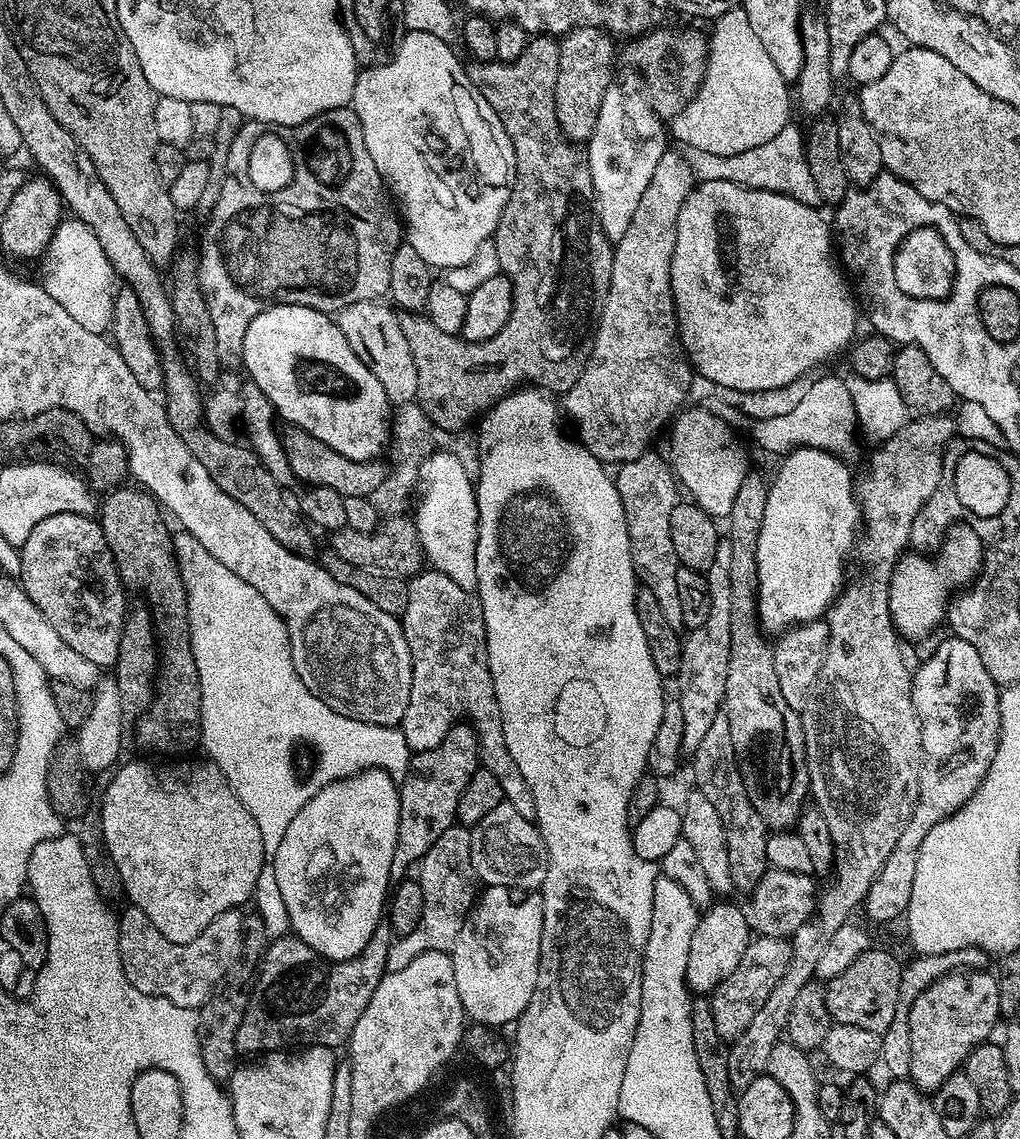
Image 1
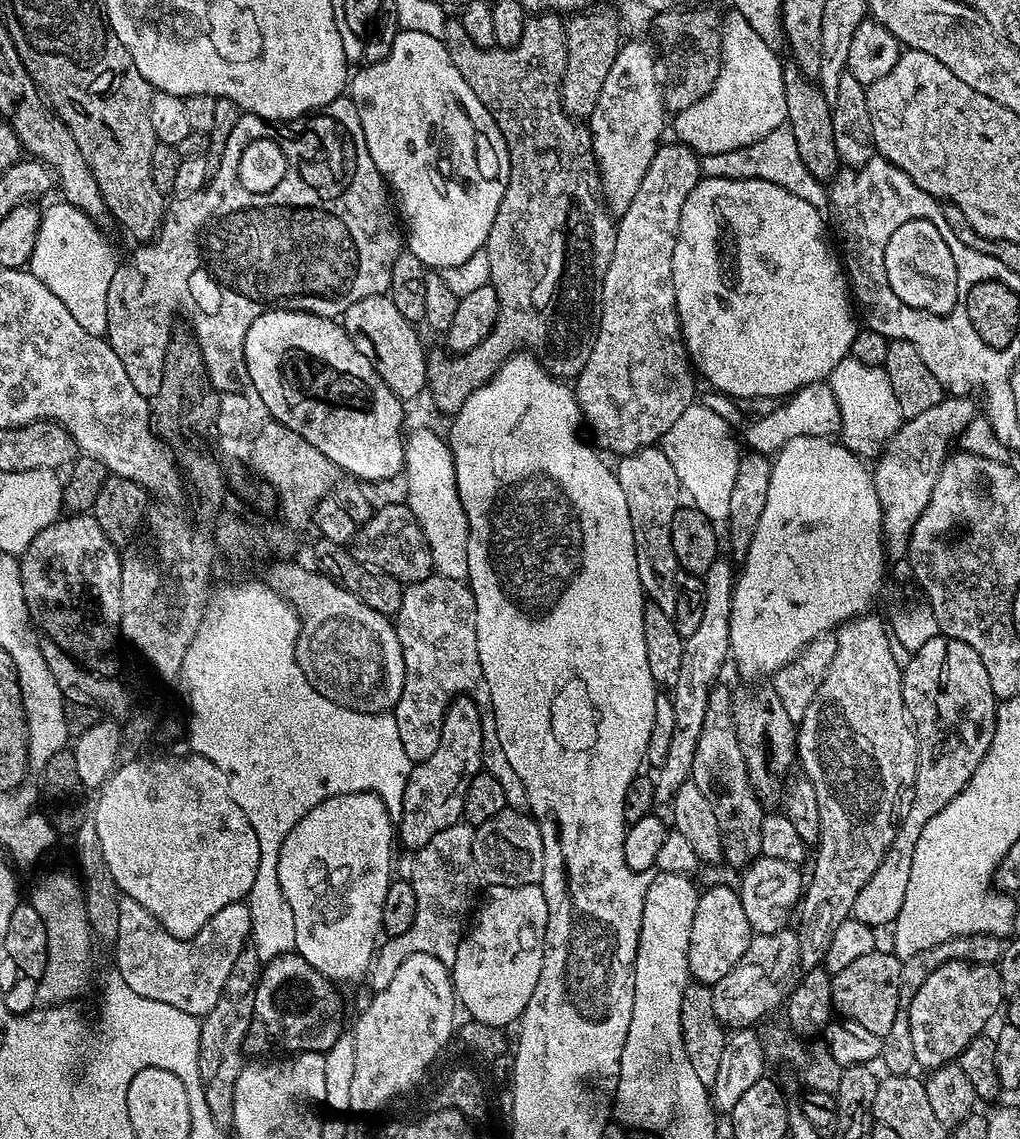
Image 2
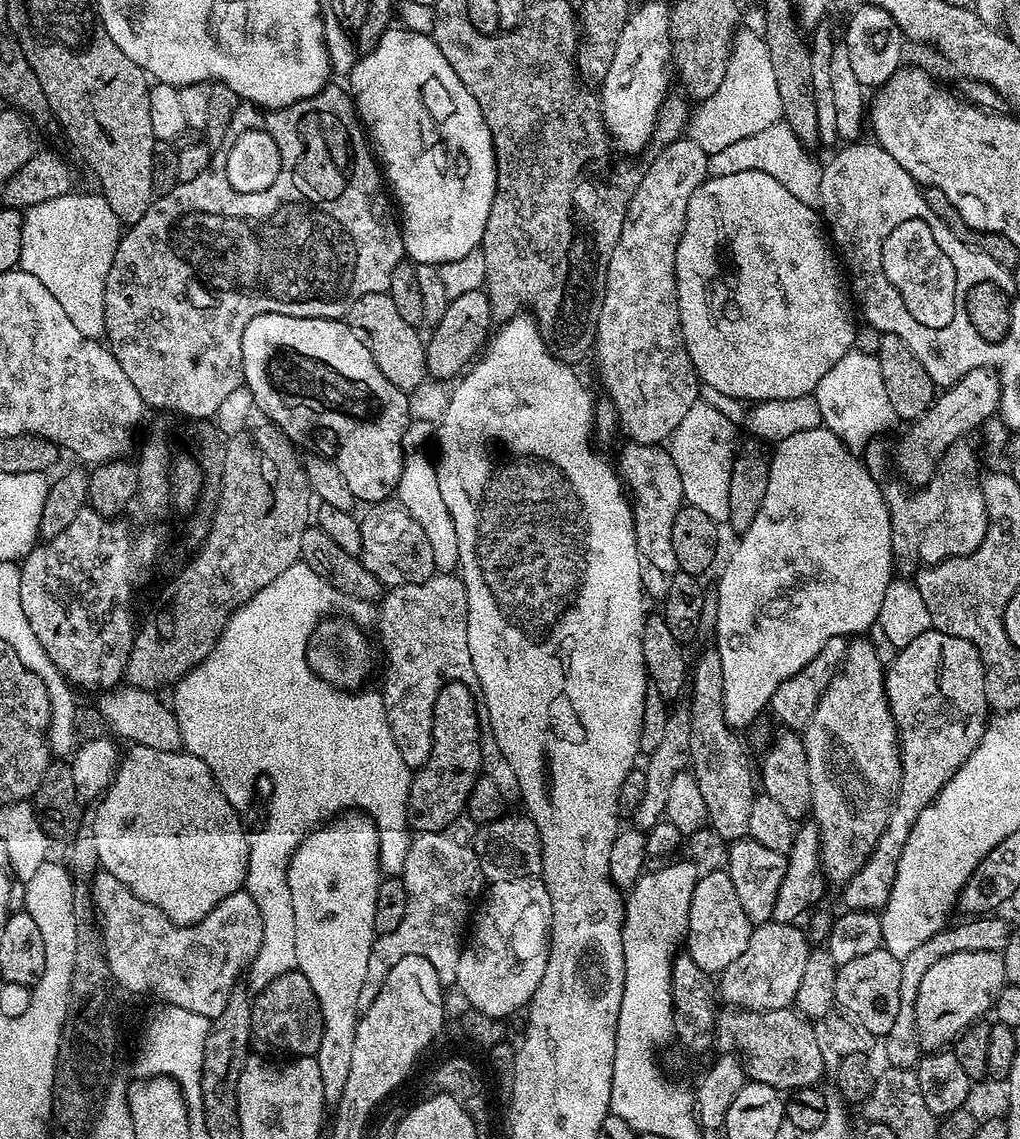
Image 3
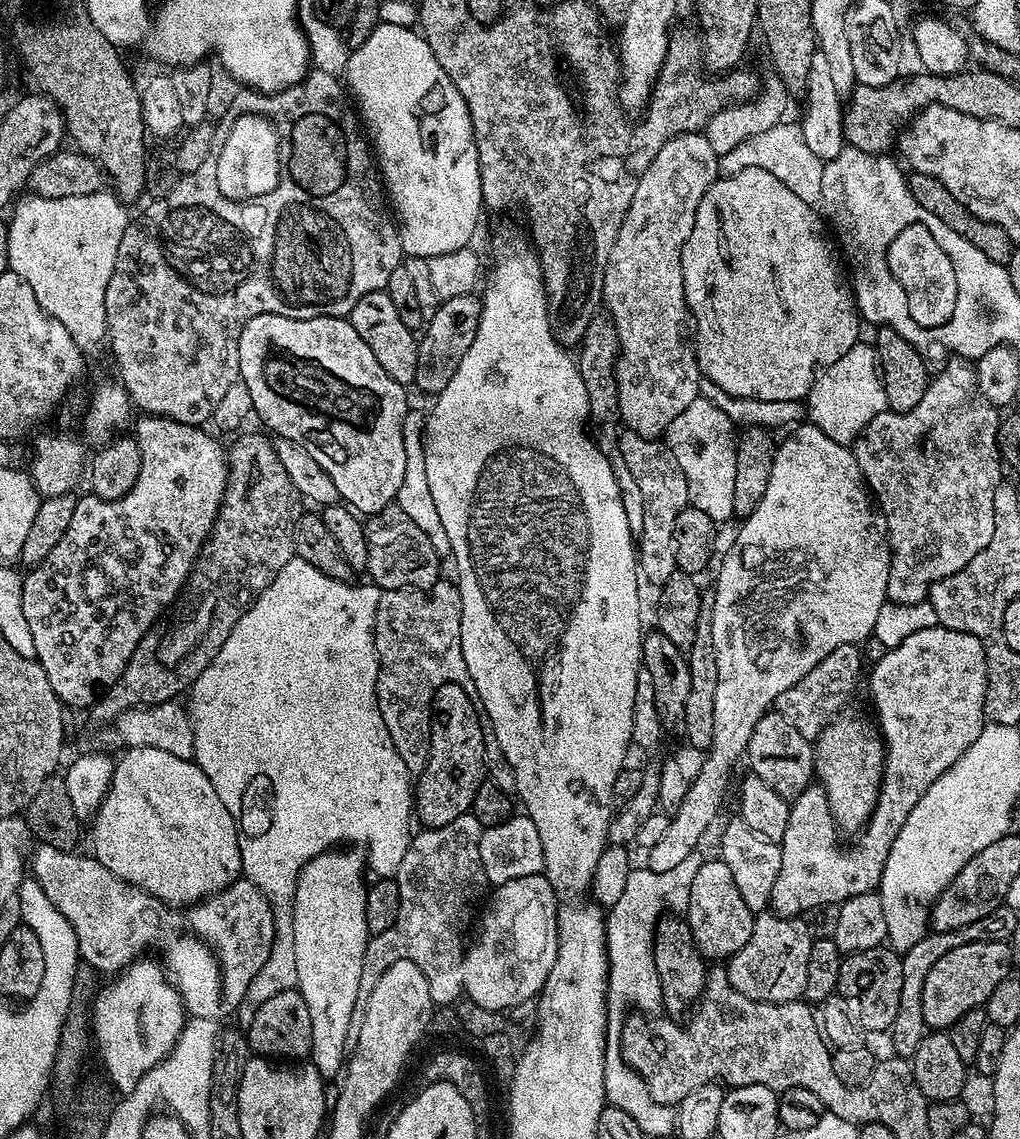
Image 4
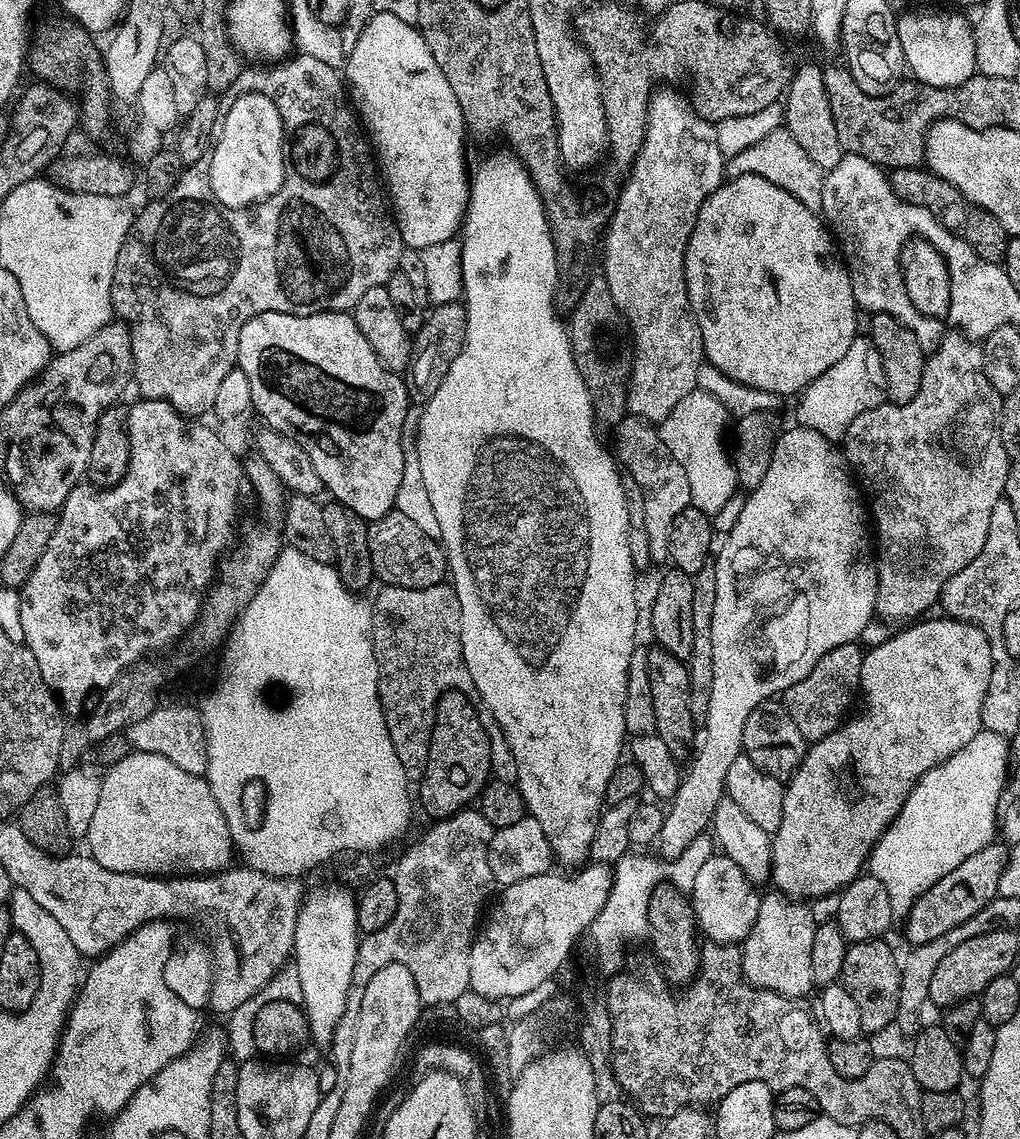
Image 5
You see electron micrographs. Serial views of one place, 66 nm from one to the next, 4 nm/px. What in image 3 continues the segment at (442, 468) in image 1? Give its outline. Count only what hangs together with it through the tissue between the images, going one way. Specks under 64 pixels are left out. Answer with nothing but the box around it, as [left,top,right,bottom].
[395,419,460,574]

